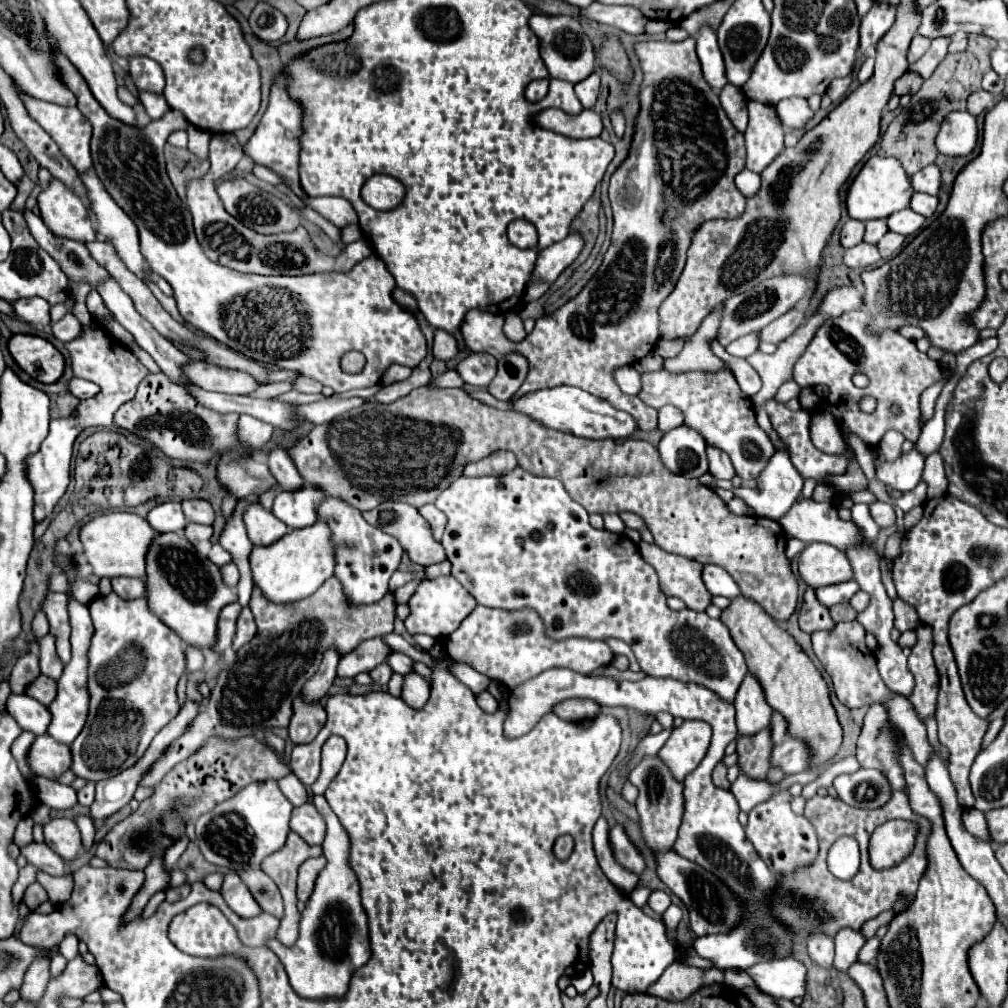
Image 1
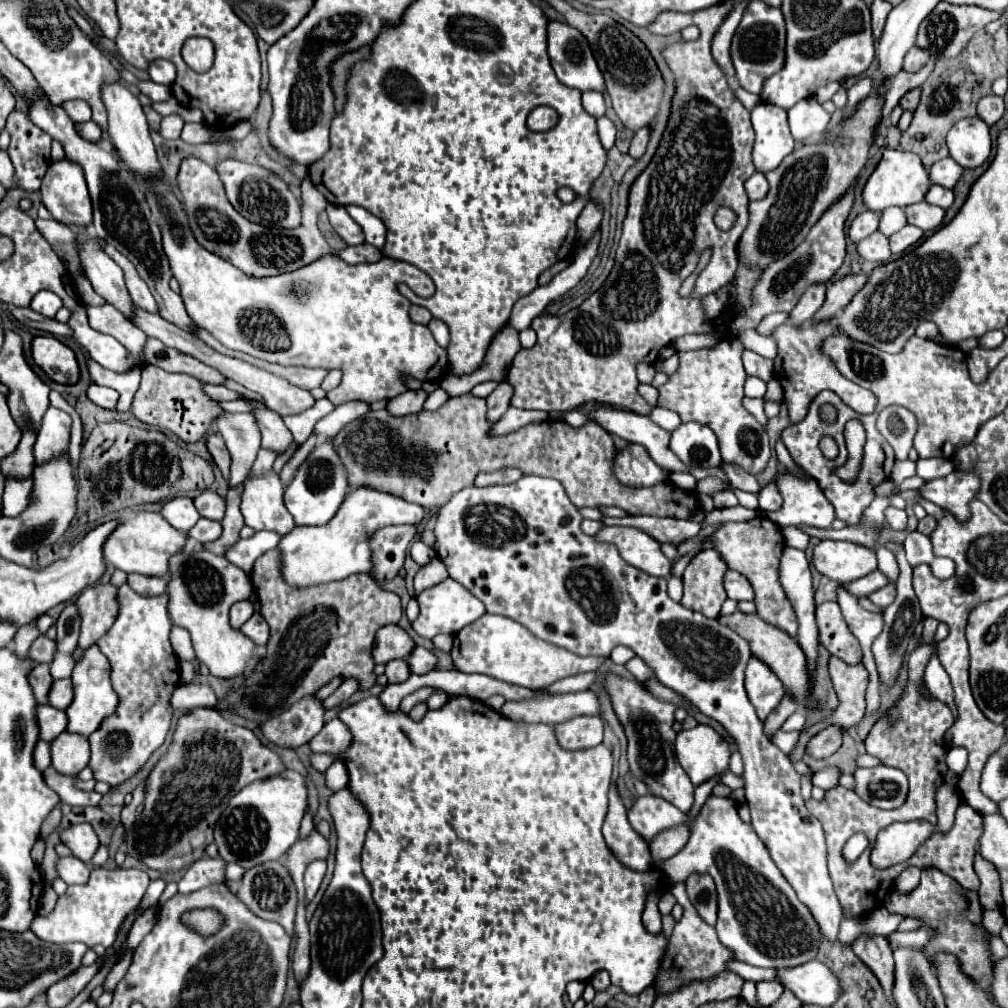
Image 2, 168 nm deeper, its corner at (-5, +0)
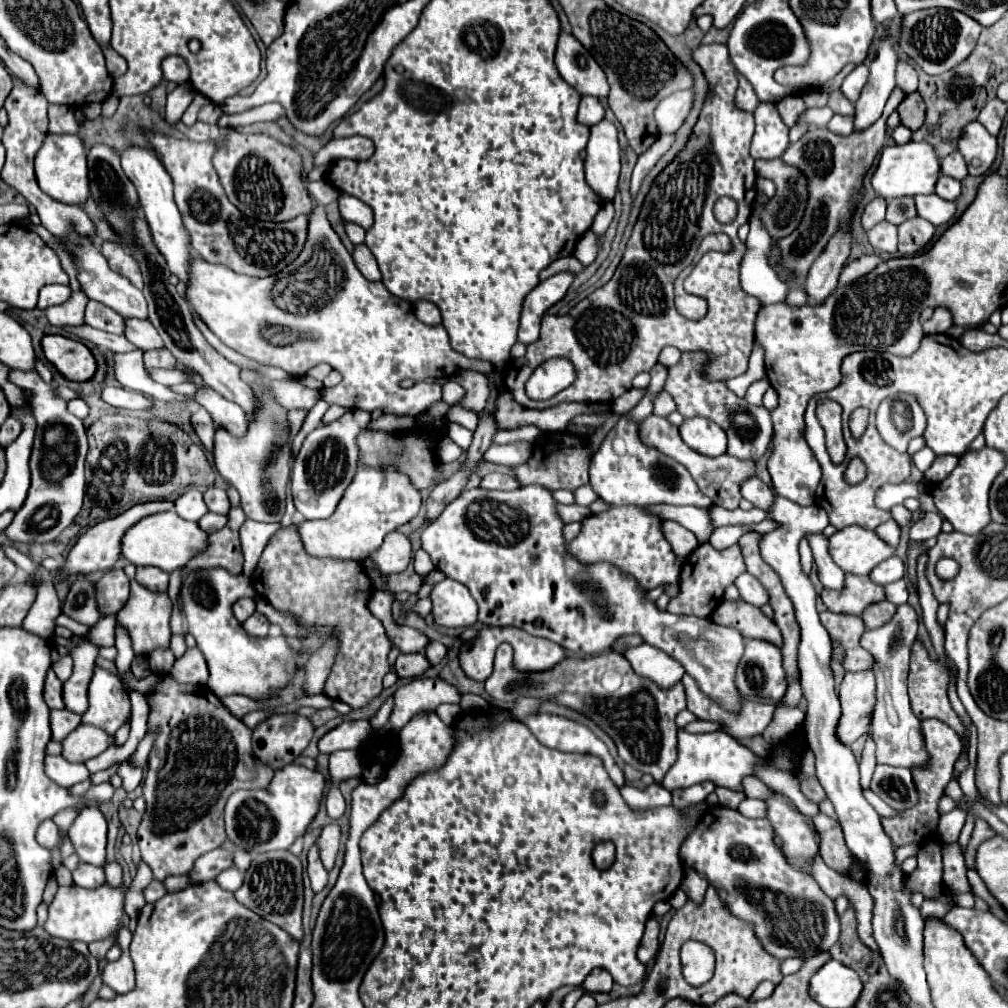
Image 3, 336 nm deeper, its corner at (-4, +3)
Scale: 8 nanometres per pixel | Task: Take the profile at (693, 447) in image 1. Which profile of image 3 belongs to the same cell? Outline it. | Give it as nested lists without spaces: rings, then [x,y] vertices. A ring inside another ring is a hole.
[[[686,419],[680,425],[680,437],[690,449],[706,457],[726,453],[726,433],[710,419]]]

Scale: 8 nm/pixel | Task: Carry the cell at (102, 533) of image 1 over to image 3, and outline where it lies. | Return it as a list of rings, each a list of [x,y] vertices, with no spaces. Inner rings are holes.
[[[174,511],[154,513],[130,527],[122,537],[122,557],[136,567],[158,567],[166,573],[186,565],[206,545],[206,533],[192,521],[178,517]]]

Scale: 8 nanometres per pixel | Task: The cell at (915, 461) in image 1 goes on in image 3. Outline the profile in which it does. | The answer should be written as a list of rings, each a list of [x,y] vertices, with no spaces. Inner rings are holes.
[[[984,447],[974,453],[966,453],[960,457],[956,469],[940,483],[936,483],[930,491],[936,509],[952,523],[952,527],[960,533],[974,535],[990,523],[990,509],[988,509],[988,489],[994,477],[1002,471],[1004,457],[1000,451]]]

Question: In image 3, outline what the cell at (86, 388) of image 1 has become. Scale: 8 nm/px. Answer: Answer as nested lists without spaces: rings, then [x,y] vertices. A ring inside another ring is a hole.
[[[104,387],[102,399],[112,407],[124,407],[124,409],[136,409],[136,411],[152,407],[152,401],[148,397],[124,387]]]

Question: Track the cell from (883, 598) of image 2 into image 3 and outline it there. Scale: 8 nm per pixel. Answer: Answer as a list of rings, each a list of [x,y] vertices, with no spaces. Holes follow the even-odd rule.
[[[904,579],[886,585],[884,593],[886,593],[886,601],[890,601],[894,605],[902,605],[902,603],[908,601],[908,587],[906,587]]]

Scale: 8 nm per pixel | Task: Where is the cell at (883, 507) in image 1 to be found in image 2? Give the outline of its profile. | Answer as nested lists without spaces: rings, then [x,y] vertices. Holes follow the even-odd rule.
[[[889,506],[885,510],[885,520],[889,522],[889,526],[893,530],[905,530],[905,526],[907,526],[907,514],[905,514],[905,510],[899,510],[899,508],[893,508],[893,506]]]

